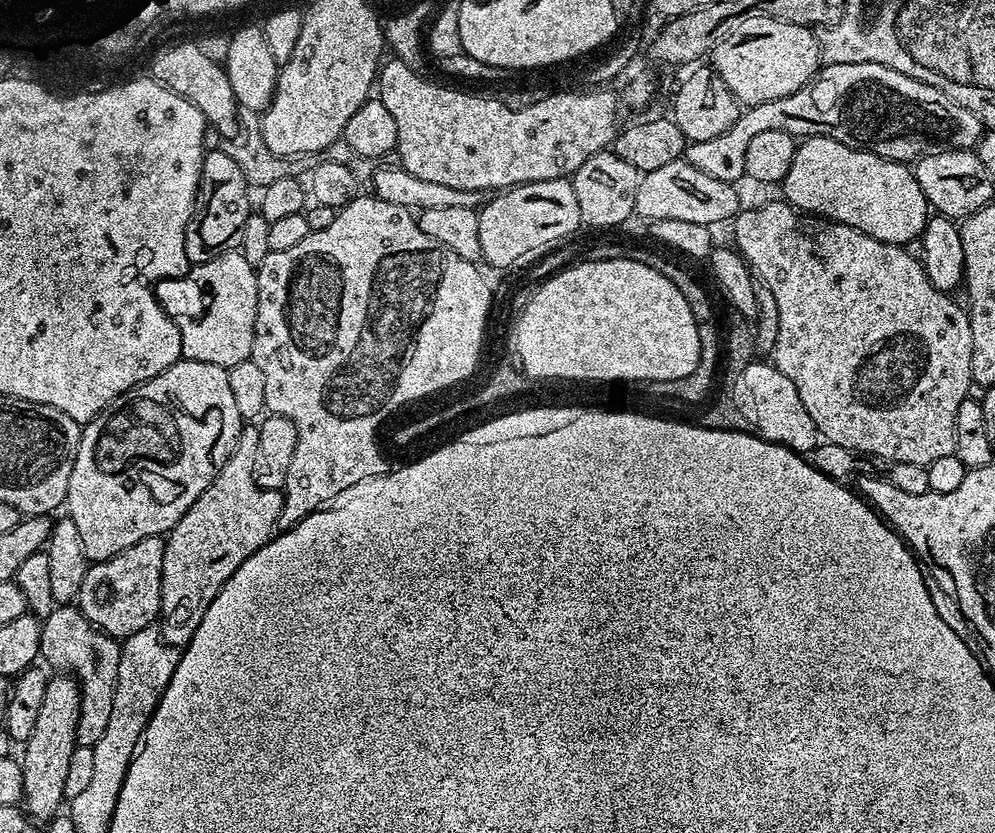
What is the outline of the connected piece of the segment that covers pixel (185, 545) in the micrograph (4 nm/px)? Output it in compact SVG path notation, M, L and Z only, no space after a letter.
M241 427L240 437L236 440L236 449L232 457L222 465L210 486L182 514L180 521L167 533L164 541L164 557L162 558L162 594L160 595L160 616L162 623L159 625L160 634L164 641L173 644L176 648L183 649L194 638L210 602L222 590L224 583L263 546L272 541L278 532L278 518L282 514L284 505L283 495L275 488L260 488L256 481L256 455L258 454L259 427Z

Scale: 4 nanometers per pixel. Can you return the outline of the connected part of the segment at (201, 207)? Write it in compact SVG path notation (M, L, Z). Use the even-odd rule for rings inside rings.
M225 150L205 151L204 165L200 171L200 188L196 192L196 208L186 226L184 245L189 265L210 262L218 254L239 249L242 230L250 215L248 193L250 187L240 169L241 161L235 160Z

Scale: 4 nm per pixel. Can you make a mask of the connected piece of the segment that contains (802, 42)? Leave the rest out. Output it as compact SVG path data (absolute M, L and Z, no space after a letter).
M745 16L737 23L736 29L727 33L722 42L718 42L711 50L710 64L726 82L728 89L741 105L751 106L762 102L774 102L774 98L786 98L794 94L809 80L819 73L822 67L820 40L811 27L802 24L791 24L785 20L775 20L773 16Z

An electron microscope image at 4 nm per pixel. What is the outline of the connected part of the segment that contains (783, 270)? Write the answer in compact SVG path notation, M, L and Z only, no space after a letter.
M777 198L769 204L760 204L757 208L745 207L736 213L736 241L734 247L743 256L758 280L770 288L774 302L778 302L778 338L774 349L776 369L790 382L802 398L806 412L814 418L814 426L827 443L834 446L846 446L846 450L855 452L861 457L881 456L884 462L914 462L925 466L938 458L956 455L956 419L958 406L969 399L972 379L972 331L967 311L952 301L953 297L946 292L939 292L930 282L923 263L916 260L899 244L888 244L874 238L849 224L841 224L815 214L801 214L791 204Z

